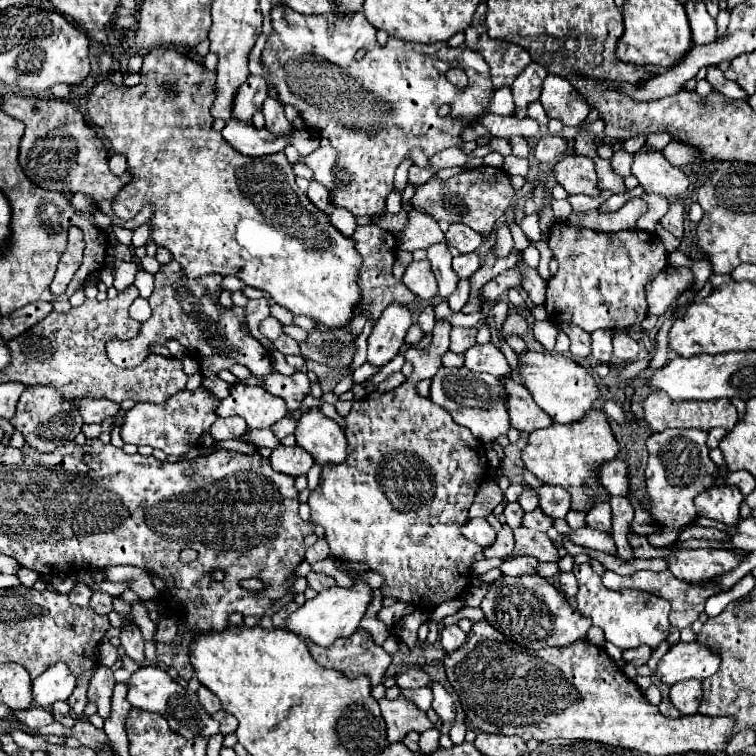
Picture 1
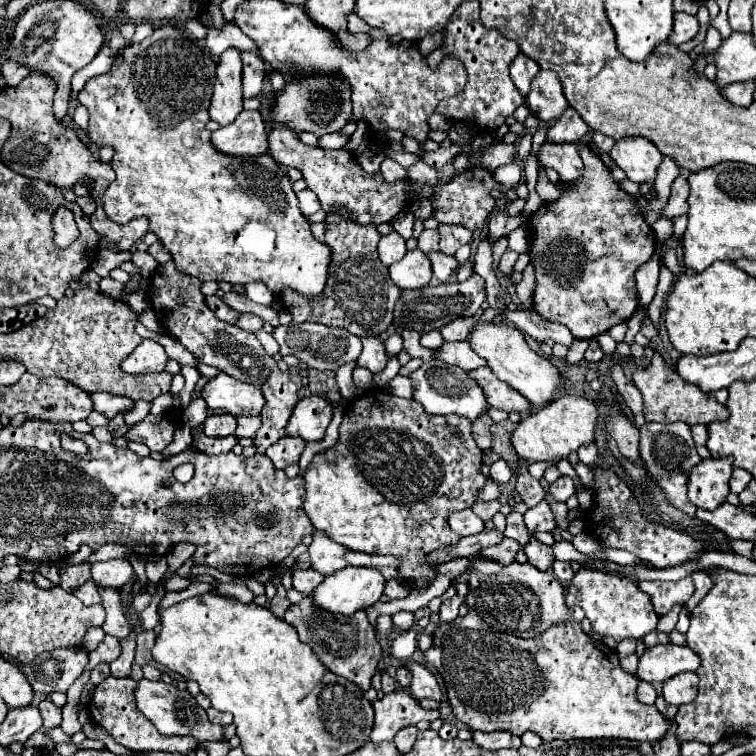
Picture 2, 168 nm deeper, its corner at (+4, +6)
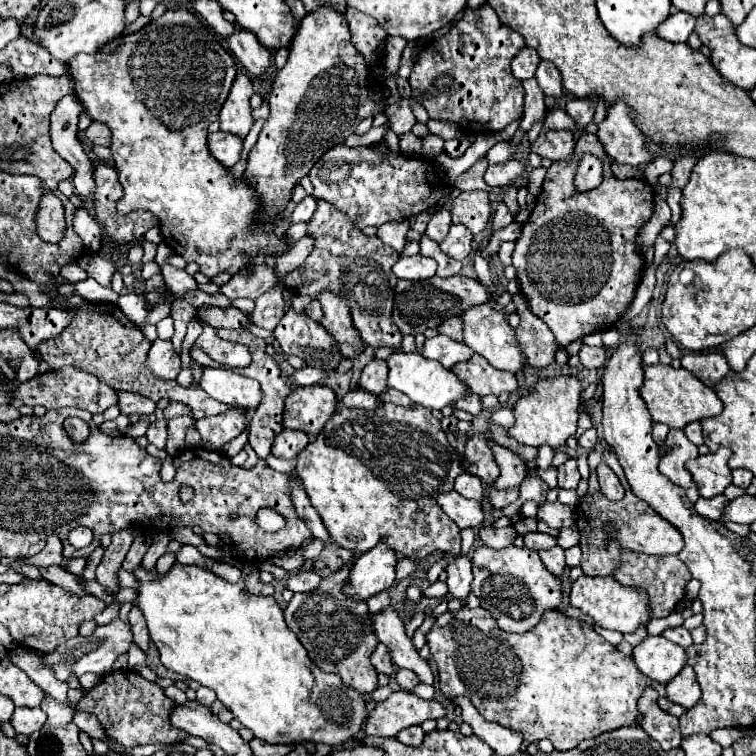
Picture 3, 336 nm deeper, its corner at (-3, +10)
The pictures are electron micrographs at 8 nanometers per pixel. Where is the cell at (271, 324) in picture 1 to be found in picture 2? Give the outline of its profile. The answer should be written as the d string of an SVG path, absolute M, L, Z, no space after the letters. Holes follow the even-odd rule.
M243 313L243 315L239 315L239 319L237 319L235 325L239 329L243 329L243 331L257 331L257 329L263 327L263 319L257 317L257 315L253 315L253 313Z

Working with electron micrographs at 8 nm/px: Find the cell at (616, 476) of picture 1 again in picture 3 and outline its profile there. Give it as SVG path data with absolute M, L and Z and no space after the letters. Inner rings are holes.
M590 427L588 431L584 431L584 433L580 435L580 439L578 439L578 445L590 451L590 449L594 449L594 445L596 445L596 439L598 439L598 437L596 437L596 429L594 429L594 427Z

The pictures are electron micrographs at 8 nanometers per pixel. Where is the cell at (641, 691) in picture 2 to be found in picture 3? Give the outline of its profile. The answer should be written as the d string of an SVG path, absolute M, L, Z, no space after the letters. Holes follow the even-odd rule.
M648 685L642 693L642 697L638 699L638 709L642 713L642 721L640 721L640 727L654 739L662 745L664 751L670 751L670 749L676 749L680 747L682 743L682 735L680 735L680 729L678 729L678 719L672 717L670 713L664 713L658 703L658 691Z

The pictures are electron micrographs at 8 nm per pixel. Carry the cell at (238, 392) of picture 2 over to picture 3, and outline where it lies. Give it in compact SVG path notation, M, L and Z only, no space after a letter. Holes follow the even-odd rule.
M206 367L200 379L200 387L216 401L238 405L244 409L256 409L260 405L260 383L250 377L238 375L230 369Z

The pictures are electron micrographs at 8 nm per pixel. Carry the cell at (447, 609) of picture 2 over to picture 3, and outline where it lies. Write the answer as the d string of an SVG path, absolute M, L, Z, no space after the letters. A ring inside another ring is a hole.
M466 555L458 557L456 561L452 561L448 567L448 589L452 593L454 599L458 601L466 601L466 597L470 595L470 585L472 585L472 563Z

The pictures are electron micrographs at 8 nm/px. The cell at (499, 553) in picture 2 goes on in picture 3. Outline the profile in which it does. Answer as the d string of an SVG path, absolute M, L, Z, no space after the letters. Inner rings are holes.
M510 525L510 527L504 527L504 529L496 529L496 527L482 527L478 531L478 537L482 539L484 545L492 547L492 549L504 549L504 547L510 547L514 545L514 539L518 537L516 529Z

